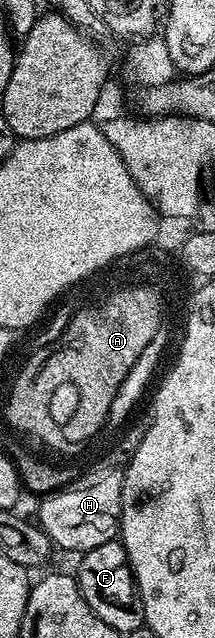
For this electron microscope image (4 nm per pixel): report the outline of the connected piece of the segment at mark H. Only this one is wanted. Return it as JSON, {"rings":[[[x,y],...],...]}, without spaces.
{"rings":[[[101,467],[86,475],[81,474],[69,486],[45,496],[37,506],[36,521],[44,532],[52,539],[57,548],[64,548],[75,553],[83,553],[90,549],[104,545],[106,541],[117,538],[119,534],[121,515],[121,489],[124,481],[124,472],[119,469]]]}

